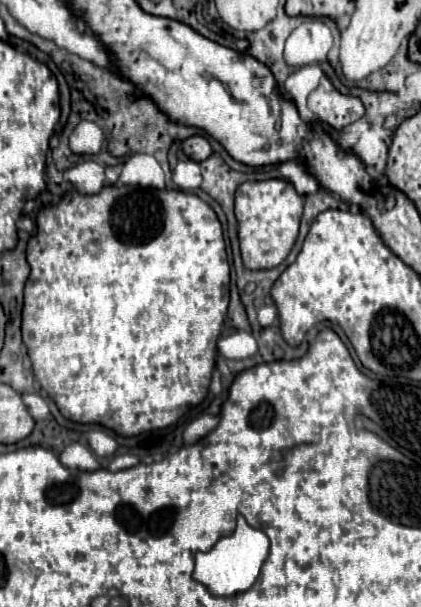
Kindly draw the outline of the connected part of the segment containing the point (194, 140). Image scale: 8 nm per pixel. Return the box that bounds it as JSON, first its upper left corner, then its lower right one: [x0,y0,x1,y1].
[182,135,212,161]

